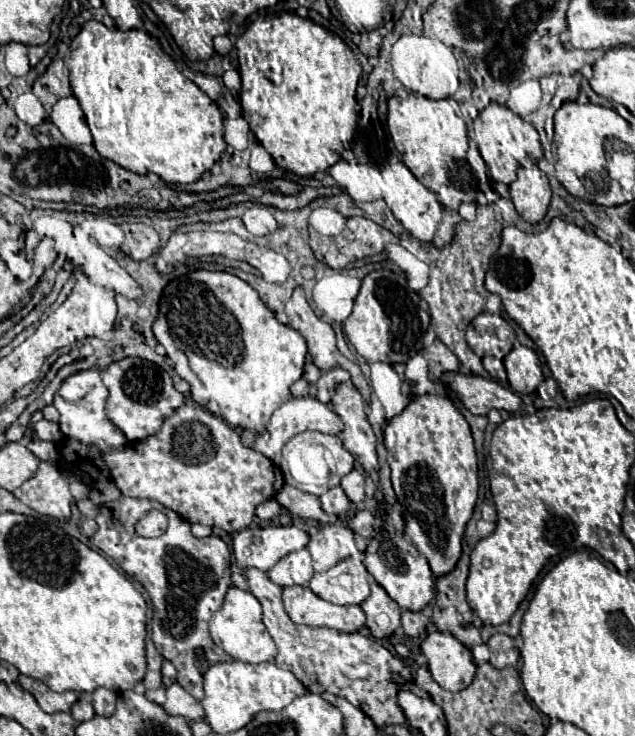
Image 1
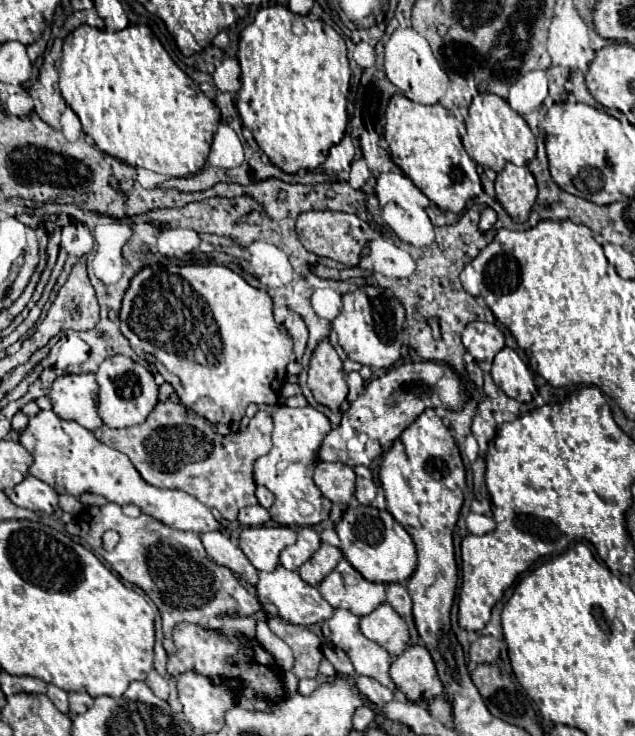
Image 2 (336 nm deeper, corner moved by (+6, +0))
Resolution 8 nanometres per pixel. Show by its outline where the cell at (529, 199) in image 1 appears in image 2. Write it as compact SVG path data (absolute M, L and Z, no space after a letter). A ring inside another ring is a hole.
M508 164L496 178L496 198L516 222L528 220L536 194L536 180L526 166Z

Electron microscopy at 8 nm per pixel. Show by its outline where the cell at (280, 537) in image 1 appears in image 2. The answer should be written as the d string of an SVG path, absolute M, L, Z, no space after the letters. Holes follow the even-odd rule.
M252 526L240 534L240 550L256 570L272 572L282 548L296 542L296 530L288 526Z

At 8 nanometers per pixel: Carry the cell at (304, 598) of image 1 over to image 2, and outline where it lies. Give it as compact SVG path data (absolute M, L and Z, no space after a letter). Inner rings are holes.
M278 566L272 572L260 572L260 582L258 582L256 590L258 590L258 598L264 606L266 606L266 602L270 602L276 608L276 616L280 616L282 620L292 622L292 624L310 626L310 624L324 622L334 614L334 608L320 596L318 588L310 586L296 572L290 572L284 566Z

